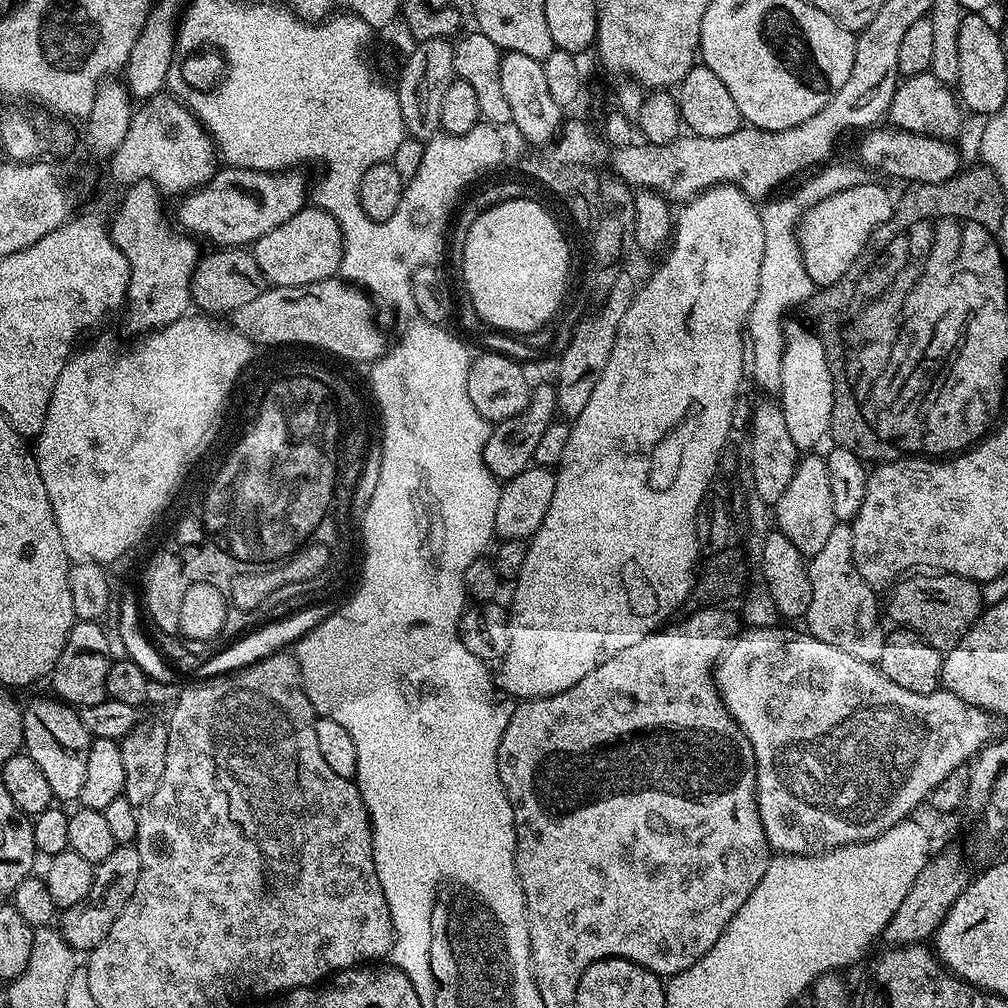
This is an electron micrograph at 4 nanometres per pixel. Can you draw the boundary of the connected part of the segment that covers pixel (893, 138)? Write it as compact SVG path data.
M876 126L865 131L860 140L859 163L873 173L885 172L912 184L933 184L946 182L961 171L960 156L956 153L955 143L939 140L919 132L902 132L888 126Z

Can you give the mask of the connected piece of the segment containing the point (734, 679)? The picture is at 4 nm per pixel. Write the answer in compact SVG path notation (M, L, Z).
M775 626L770 628L751 628L741 631L720 656L714 669L716 688L720 692L726 710L738 722L738 726L752 743L756 759L756 805L762 818L762 830L766 830L768 847L773 853L786 856L818 856L832 848L847 844L857 844L878 838L890 826L909 819L920 803L931 797L932 791L958 766L968 764L997 735L993 713L983 712L978 706L962 702L953 692L937 690L930 694L914 694L905 690L898 682L890 682L875 663L868 663L846 654L837 646L827 645L807 631L795 632L795 627Z

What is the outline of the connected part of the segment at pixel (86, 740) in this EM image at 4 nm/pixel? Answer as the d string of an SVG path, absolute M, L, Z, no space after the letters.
M59 698L52 700L32 700L27 705L23 705L24 714L24 742L23 751L28 753L30 758L34 758L42 770L47 781L50 782L50 790L57 801L72 800L79 801L82 794L82 781L86 778L86 758L90 755L90 746L92 745L93 736L86 730L82 722L79 711L71 704L65 704Z

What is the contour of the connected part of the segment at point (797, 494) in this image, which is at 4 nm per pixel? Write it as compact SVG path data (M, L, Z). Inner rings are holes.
M804 454L799 457L794 476L790 478L790 486L786 486L786 494L778 498L774 505L775 527L806 558L811 558L822 550L822 546L829 538L831 530L836 523L834 514L834 502L830 502L830 474L828 473L828 462L823 455Z

